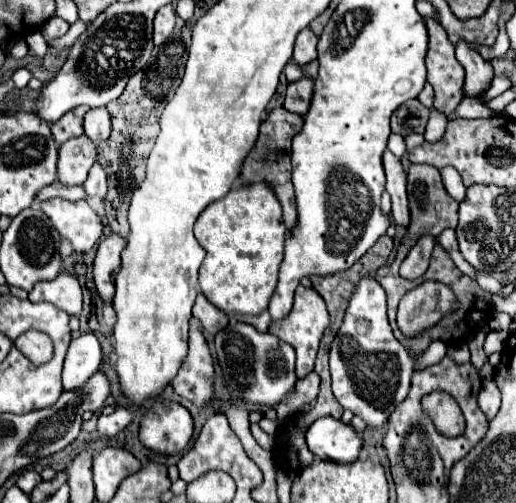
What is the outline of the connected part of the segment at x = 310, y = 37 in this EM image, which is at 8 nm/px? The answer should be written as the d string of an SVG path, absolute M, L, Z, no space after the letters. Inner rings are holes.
M308 27L304 31L300 31L296 37L296 45L294 45L294 61L298 65L306 65L306 63L314 61L316 59L316 43L318 43L318 37Z

